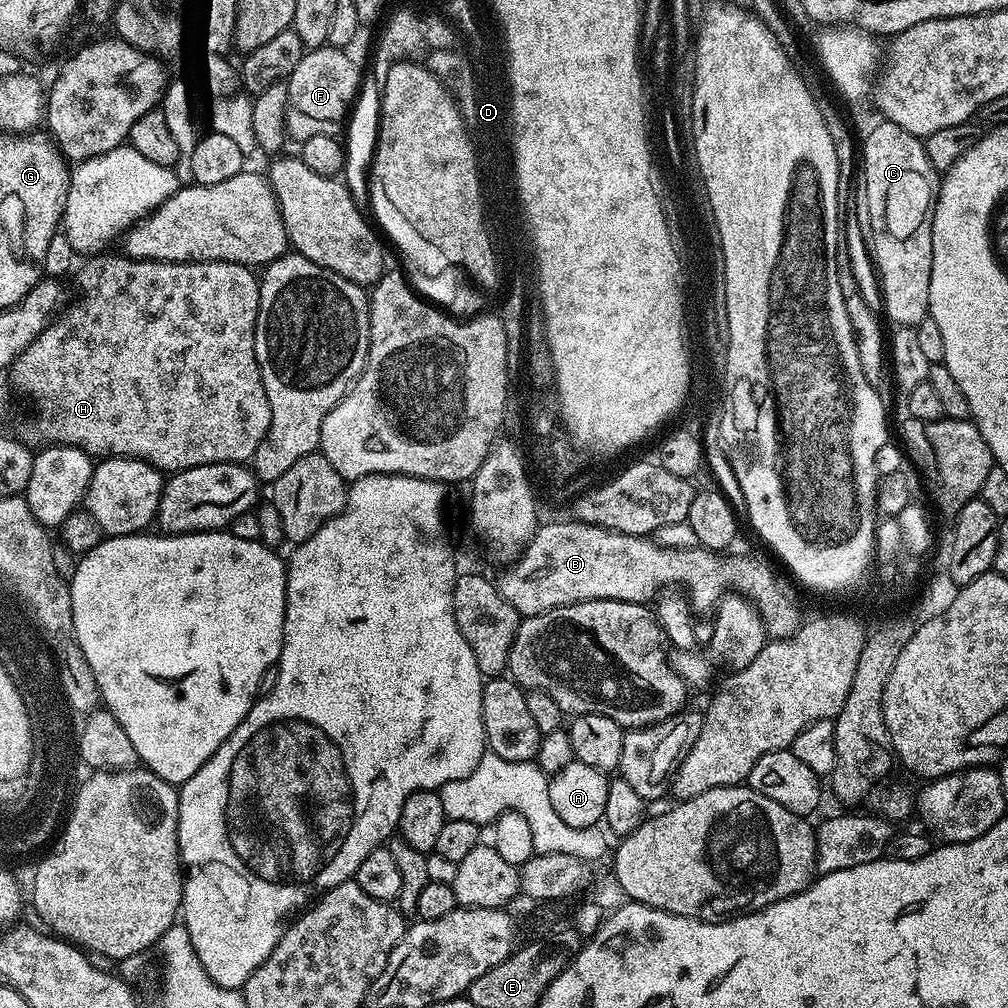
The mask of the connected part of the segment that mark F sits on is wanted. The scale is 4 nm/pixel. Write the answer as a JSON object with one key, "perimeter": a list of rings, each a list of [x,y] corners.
{"perimeter":[[[325,46],[305,51],[298,66],[286,80],[288,86],[288,134],[296,142],[318,134],[339,137],[353,109],[362,83],[355,60],[340,46]]]}

